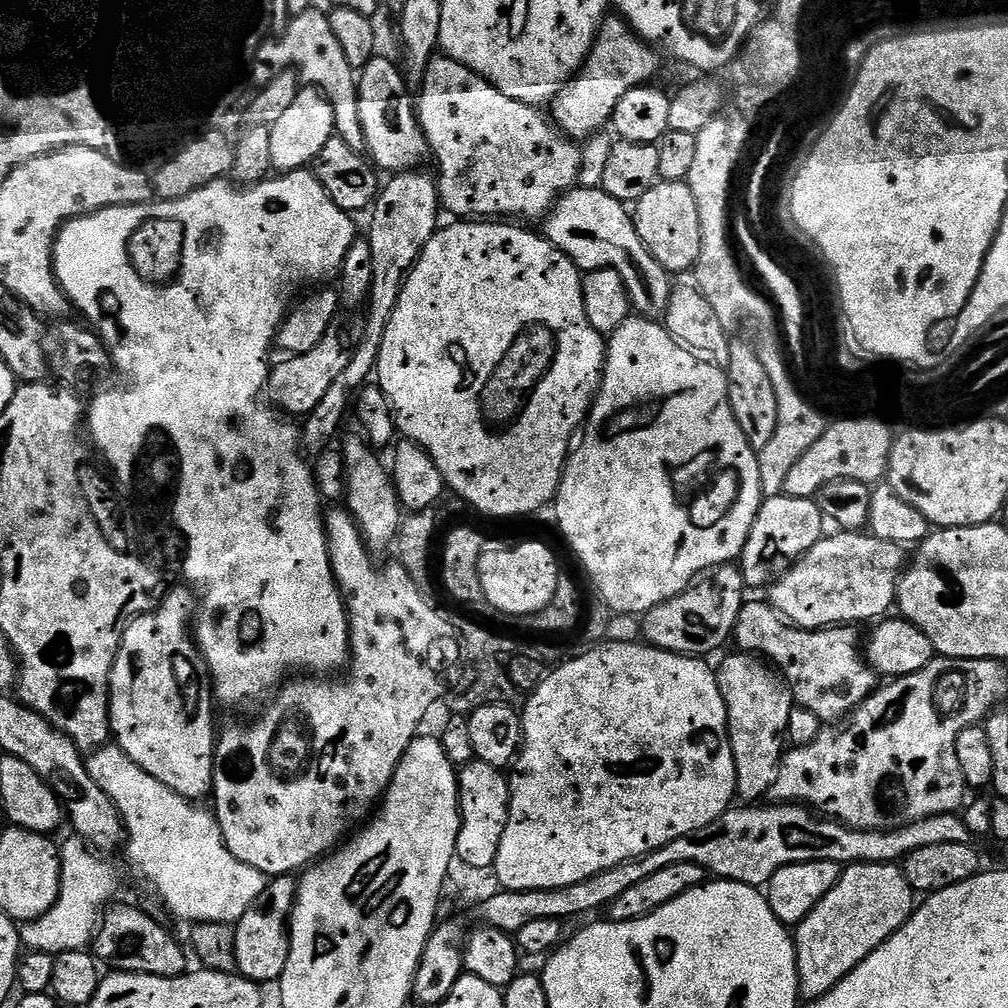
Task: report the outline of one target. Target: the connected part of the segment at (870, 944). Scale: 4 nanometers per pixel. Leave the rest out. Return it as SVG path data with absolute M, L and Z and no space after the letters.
M899 863L894 864L850 864L841 871L840 881L830 890L830 894L826 894L826 898L822 898L822 902L818 902L818 906L814 906L814 910L810 913L801 924L795 925L794 939L796 941L796 965L798 966L798 986L800 987L801 997L805 1001L817 1000L826 995L830 990L834 990L834 986L838 986L838 982L842 982L842 978L846 978L846 974L850 974L850 970L854 970L854 966L858 966L858 962L862 962L871 952L878 950L878 946L882 946L882 942L886 942L902 925L912 916L914 911L914 893L910 882L906 878L903 867Z

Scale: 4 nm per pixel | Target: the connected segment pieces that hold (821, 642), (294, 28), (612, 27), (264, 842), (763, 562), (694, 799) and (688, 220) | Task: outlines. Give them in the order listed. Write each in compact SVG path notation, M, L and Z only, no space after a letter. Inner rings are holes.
M745 603L744 609L738 614L734 644L741 653L755 654L774 665L776 672L787 680L792 688L795 703L801 708L811 710L818 714L822 722L835 722L843 720L849 712L871 696L878 687L878 674L862 655L862 640L856 637L857 629L852 626L837 626L835 628L797 628L788 623L771 603L752 604Z
M313 10L292 16L283 31L279 33L280 40L269 39L261 44L256 51L256 57L252 59L250 80L256 84L255 87L261 88L275 78L282 66L288 70L295 70L305 85L319 88L330 102L334 110L336 135L342 137L346 146L350 146L350 150L363 153L364 135L361 119L358 118L356 90L358 76L350 66L350 62L346 62L346 54L342 54L342 46L338 46L338 38L334 38L334 32L330 30L328 12L320 11Z
M605 19L599 25L600 33L598 28L583 68L550 101L552 123L565 136L577 142L584 142L587 136L594 135L603 124L605 127L611 121L614 106L618 106L622 94L631 88L647 85L651 81L648 79L660 68L661 57L657 49L645 44L623 19L615 19Z
M341 510L341 512L331 513L329 511L324 517L324 533L328 539L328 553L332 559L332 572L336 576L336 585L340 588L340 595L344 597L344 608L348 612L348 643L350 645L352 677L345 684L340 680L336 680L340 678L289 679L283 685L283 688L285 687L284 704L270 705L249 728L228 728L224 733L221 731L216 742L216 757L212 767L212 791L210 796L211 799L216 799L214 815L220 827L224 845L226 850L230 850L230 854L234 854L234 858L238 858L238 862L246 862L246 866L254 866L254 870L258 870L266 878L296 874L301 870L307 869L313 862L329 855L353 831L351 828L355 824L361 823L360 825L363 825L373 815L374 809L383 801L384 794L387 792L390 782L396 773L396 768L402 762L406 750L421 731L420 723L427 718L428 711L439 700L441 703L445 699L450 687L448 671L451 670L452 663L455 660L457 663L458 660L457 625L455 623L451 624L424 597L425 589L414 582L414 578L399 562L392 562L392 564L386 565L385 568L376 569L376 564L372 561L374 559L373 553L370 551L364 535L360 533L360 528L357 526L356 521L352 519L351 512Z
M769 496L754 518L750 538L746 538L744 552L740 555L738 567L744 575L744 583L749 589L771 589L782 579L825 535L826 521L815 499L794 498L793 496Z
M604 642L601 648L592 648L573 660L567 660L553 668L552 673L538 685L522 708L524 739L514 761L516 773L510 776L512 797L508 803L508 821L494 865L494 873L500 879L499 887L509 892L570 886L627 860L636 860L686 834L694 834L694 830L702 830L702 826L710 826L710 822L733 807L737 799L735 758L728 740L727 706L719 692L715 671L711 667L708 669L703 659L680 656L677 652L664 652L644 642Z
M669 180L657 182L650 190L646 190L646 194L642 194L640 200L635 201L634 219L638 230L638 238L642 238L646 250L650 250L652 257L669 274L684 272L687 268L688 271L695 269L696 259L700 257L700 251L702 250L702 224L698 222L698 202L694 202L694 194L690 190L688 183L683 180L678 182L670 182Z

